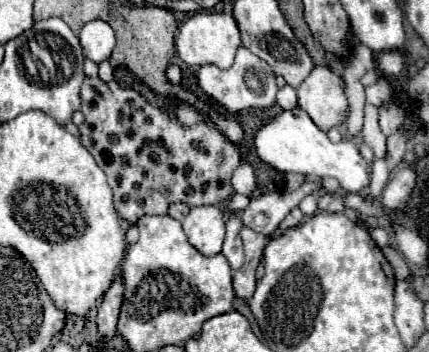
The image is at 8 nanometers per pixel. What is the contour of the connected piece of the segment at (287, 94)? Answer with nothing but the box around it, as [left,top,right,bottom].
[276,86,298,110]

